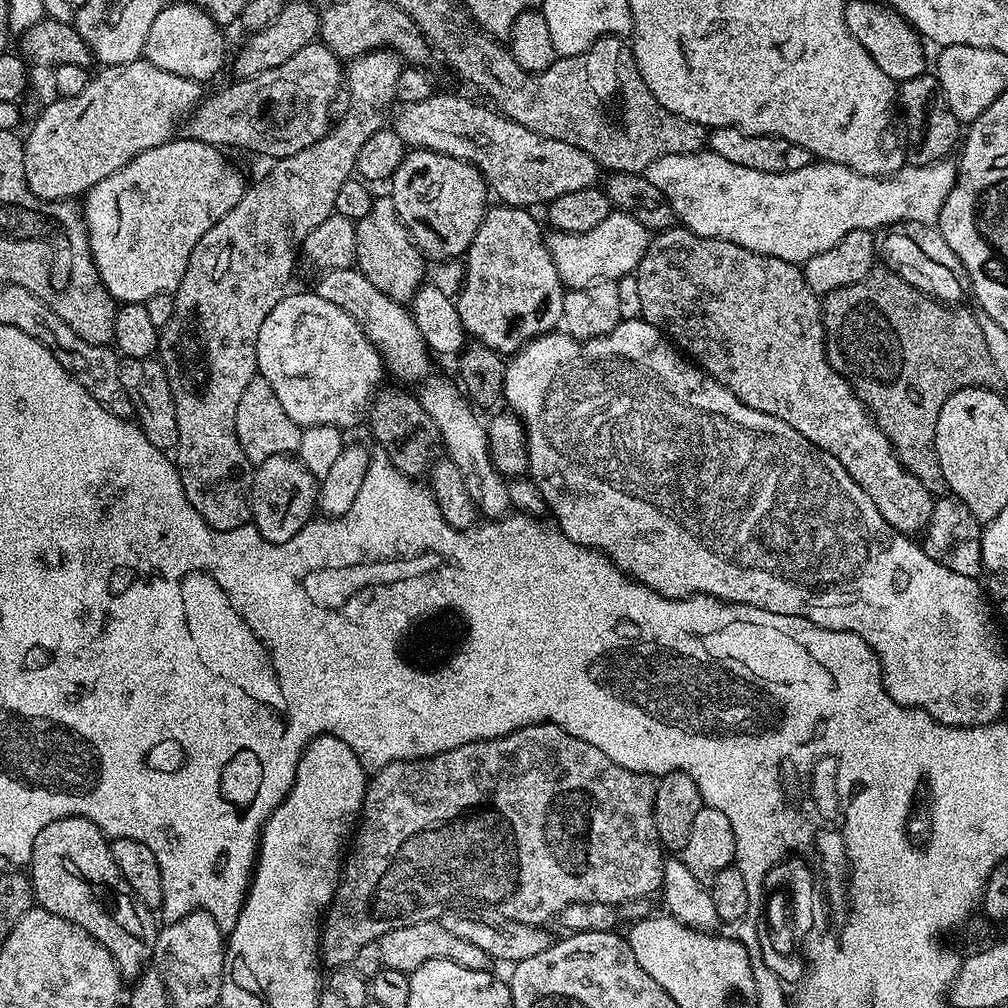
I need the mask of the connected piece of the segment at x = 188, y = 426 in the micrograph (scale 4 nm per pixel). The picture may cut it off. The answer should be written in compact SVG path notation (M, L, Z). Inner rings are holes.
M391 50L367 52L361 56L351 57L346 64L348 109L345 110L344 117L337 124L335 121L329 127L328 132L318 142L314 142L314 146L306 146L306 150L298 150L298 154L290 154L286 158L275 161L271 165L272 169L268 172L268 176L272 180L260 180L253 188L251 185L245 191L244 197L238 202L238 206L234 206L234 210L227 212L221 220L214 222L214 226L210 226L210 230L206 230L206 234L202 234L202 239L199 240L198 246L194 246L194 254L190 254L190 262L186 262L186 274L182 274L182 282L174 293L176 302L174 314L170 318L168 325L160 333L158 359L164 365L164 369L168 371L168 381L172 387L172 397L174 398L174 406L178 414L178 442L174 449L174 463L180 475L182 490L186 490L186 498L190 502L190 506L194 506L194 510L198 510L198 514L202 514L204 521L212 528L229 532L235 528L245 527L249 523L252 514L250 497L252 494L252 473L254 466L246 458L246 454L238 442L236 415L238 414L238 401L241 400L242 393L246 391L246 386L250 386L250 382L258 374L256 367L258 330L262 330L262 322L268 318L270 310L274 310L274 306L278 306L278 302L283 296L288 295L290 291L290 285L288 283L291 282L292 271L296 268L295 256L298 256L297 249L296 252L292 249L292 224L297 224L301 230L307 230L318 226L318 222L326 222L326 218L330 218L335 213L338 190L341 189L344 182L354 176L358 150L362 150L362 145L373 134L378 134L380 128L385 127L387 120L384 119L387 118L388 111L390 111L389 116L393 111L392 104L395 105L397 103L396 87L398 86L398 74L400 73L401 67L402 61L400 57Z

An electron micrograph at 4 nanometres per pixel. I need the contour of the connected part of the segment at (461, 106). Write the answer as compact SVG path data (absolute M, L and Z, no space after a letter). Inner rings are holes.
M437 91L422 102L403 105L401 112L395 113L394 127L398 138L402 138L409 149L425 148L467 160L482 174L491 195L514 208L531 209L532 204L547 206L562 194L593 188L599 183L602 169L590 154L570 143L531 132L526 126L488 108L464 96Z

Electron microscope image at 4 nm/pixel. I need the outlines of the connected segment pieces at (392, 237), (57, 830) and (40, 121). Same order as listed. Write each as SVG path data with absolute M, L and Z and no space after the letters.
M373 199L369 213L361 220L355 221L356 225L356 263L355 267L382 294L391 300L401 302L411 301L421 284L425 283L424 263L426 257L412 240L408 228L400 221L391 199Z
M71 816L46 825L34 838L30 879L35 903L86 930L86 934L106 946L120 968L121 977L135 978L153 963L157 917L122 878L112 857L109 837L97 824Z
M139 58L124 65L110 65L89 79L82 94L74 98L52 98L32 124L24 140L24 169L28 189L43 200L71 200L83 197L102 178L110 178L114 170L122 170L126 162L138 158L154 146L162 146L177 135L184 121L196 111L201 99L201 81L158 70L149 60Z

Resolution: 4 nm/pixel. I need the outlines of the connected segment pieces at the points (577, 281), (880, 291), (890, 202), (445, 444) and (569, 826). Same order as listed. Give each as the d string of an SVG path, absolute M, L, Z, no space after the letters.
M613 211L594 230L582 234L553 231L547 237L548 253L556 264L560 282L565 289L585 288L597 280L619 281L622 276L635 273L640 259L646 254L650 239L649 229L624 212Z
M873 270L866 278L854 282L850 286L842 286L838 290L834 290L829 296L823 297L822 311L824 313L824 349L828 355L830 366L834 366L834 370L838 374L842 374L842 378L846 378L848 385L854 389L856 396L863 402L868 413L876 420L882 434L886 434L886 438L892 444L892 449L896 451L896 456L900 459L902 467L910 474L914 474L914 478L918 478L918 482L922 482L922 486L926 486L929 492L933 494L943 493L946 485L942 470L938 466L936 427L938 426L938 414L942 414L942 406L946 402L946 398L950 398L950 394L963 388L996 390L1001 387L998 370L995 369L994 361L990 358L989 351L986 350L982 329L978 326L975 315L971 311L969 313L960 312L964 310L957 310L955 307L933 300L925 292L919 292L914 286L910 286L910 282L898 278L898 274L887 270Z
M701 150L690 154L666 154L662 158L650 162L646 175L650 182L654 182L654 186L658 186L658 190L662 190L662 194L670 202L672 209L676 211L677 221L683 227L689 228L694 234L706 238L729 240L751 252L782 258L791 264L803 265L805 260L814 258L814 254L822 254L822 250L830 250L830 246L834 246L843 236L850 234L850 230L862 230L863 228L880 230L889 224L897 224L903 220L935 225L939 221L940 211L950 194L950 190L956 185L956 169L957 165L951 159L945 158L933 164L905 166L895 176L885 176L883 178L863 176L841 164L829 164L827 162L813 162L802 166L802 170L790 170L786 174L766 174L762 170L749 170L746 166L734 166L734 162L726 162L726 158L714 154L711 150Z
M428 380L418 391L420 405L434 418L440 431L442 448L445 448L447 459L457 466L462 481L466 484L467 493L473 499L477 513L488 520L498 520L509 515L512 508L509 481L495 468L488 453L487 427L475 416L473 405L462 395L455 383L447 384L444 380Z
M531 724L516 728L505 736L493 740L475 740L454 750L440 752L437 756L423 756L421 760L395 760L387 764L368 781L362 815L350 851L342 864L340 885L336 887L336 894L328 905L322 924L320 958L323 967L328 970L349 967L362 946L377 943L380 936L390 930L414 926L427 920L439 920L449 906L456 910L468 910L473 907L471 904L477 904L480 908L493 908L496 916L507 920L544 926L549 923L547 920L555 921L568 904L600 902L622 906L630 900L651 897L651 892L659 893L663 886L666 849L660 843L658 830L654 826L655 797L656 780L653 777L618 766L618 762L606 758L598 746L590 746L590 742L582 742L582 738L574 734L566 734L566 730L557 724Z

